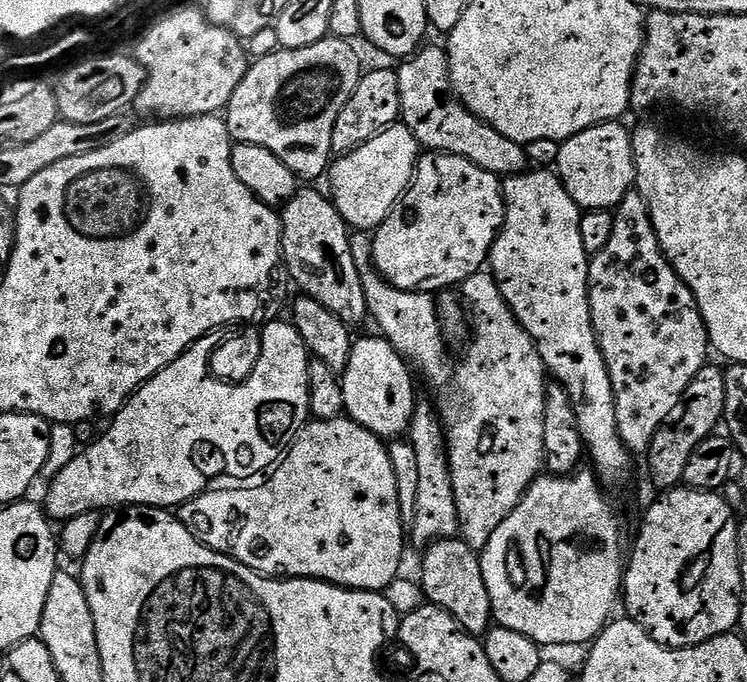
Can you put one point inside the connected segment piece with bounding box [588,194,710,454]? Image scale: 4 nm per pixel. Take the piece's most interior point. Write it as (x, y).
(651, 332)

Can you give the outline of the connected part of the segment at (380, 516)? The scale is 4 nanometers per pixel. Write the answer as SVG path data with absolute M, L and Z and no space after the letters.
M347 415L339 416L337 420L313 419L304 425L299 438L292 443L292 447L288 449L286 455L279 461L278 467L268 478L269 480L265 484L224 486L228 488L222 489L220 496L214 493L214 490L206 491L202 495L186 501L185 504L181 504L178 509L179 518L208 548L221 552L231 560L237 560L239 564L244 564L250 570L259 572L261 576L294 580L325 580L327 584L336 584L339 588L354 588L358 592L383 593L395 585L392 583L395 582L396 575L400 572L400 563L404 560L406 519L399 510L398 481L394 474L394 466L391 464L389 445L381 437L375 436L358 422L349 420Z

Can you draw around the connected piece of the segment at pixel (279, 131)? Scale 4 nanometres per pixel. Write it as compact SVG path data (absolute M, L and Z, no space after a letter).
M329 38L302 50L286 48L253 59L226 109L226 123L233 141L270 150L270 154L282 158L301 181L316 182L312 180L318 179L323 172L325 175L334 160L332 139L338 114L342 114L346 102L350 102L362 75L360 56L351 46L347 39Z

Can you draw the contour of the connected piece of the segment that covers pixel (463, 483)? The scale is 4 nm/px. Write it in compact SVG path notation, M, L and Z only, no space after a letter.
M361 247L356 254L356 265L358 266L358 274L362 278L362 290L366 294L366 302L368 303L369 317L376 316L376 324L385 340L391 342L394 347L399 350L400 355L405 358L416 359L415 367L424 371L424 376L436 388L444 388L440 392L440 404L438 403L438 415L445 427L450 430L448 441L448 465L452 467L452 485L454 486L456 505L458 506L460 518L460 536L467 540L470 547L482 550L490 542L490 538L494 534L494 530L498 530L498 526L502 526L502 522L510 515L517 506L520 505L520 499L527 494L528 488L536 481L536 477L541 475L542 469L546 464L544 455L544 411L546 410L546 369L542 358L536 349L536 343L530 338L530 334L526 334L524 327L518 323L515 314L510 310L510 306L506 302L506 298L502 298L502 290L500 285L496 283L496 279L492 277L491 271L481 270L462 285L462 296L466 301L467 307L470 309L470 343L467 345L468 357L461 362L456 368L456 388L452 385L452 372L448 369L448 364L444 361L444 344L446 345L446 337L444 335L444 327L440 324L440 314L436 310L437 297L431 292L407 292L406 290L398 290L388 280L377 271L375 266L371 247Z

